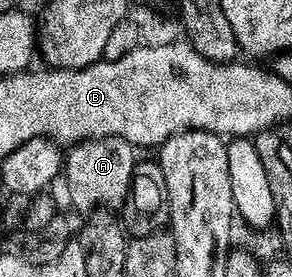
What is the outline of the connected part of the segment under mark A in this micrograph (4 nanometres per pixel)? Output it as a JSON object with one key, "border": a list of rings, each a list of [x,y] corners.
{"border":[[[106,137],[102,140],[92,140],[92,141],[84,141],[80,145],[73,146],[69,153],[67,154],[67,157],[65,158],[65,172],[64,172],[64,183],[67,183],[68,185],[68,193],[70,196],[72,196],[73,203],[80,209],[84,209],[83,211],[89,210],[91,208],[90,201],[94,201],[94,205],[98,207],[105,207],[105,208],[115,208],[118,206],[121,206],[125,203],[125,201],[128,198],[128,193],[132,189],[132,179],[133,175],[136,173],[136,170],[138,168],[138,160],[136,161],[136,147],[132,145],[128,140],[124,140],[121,137]]]}

